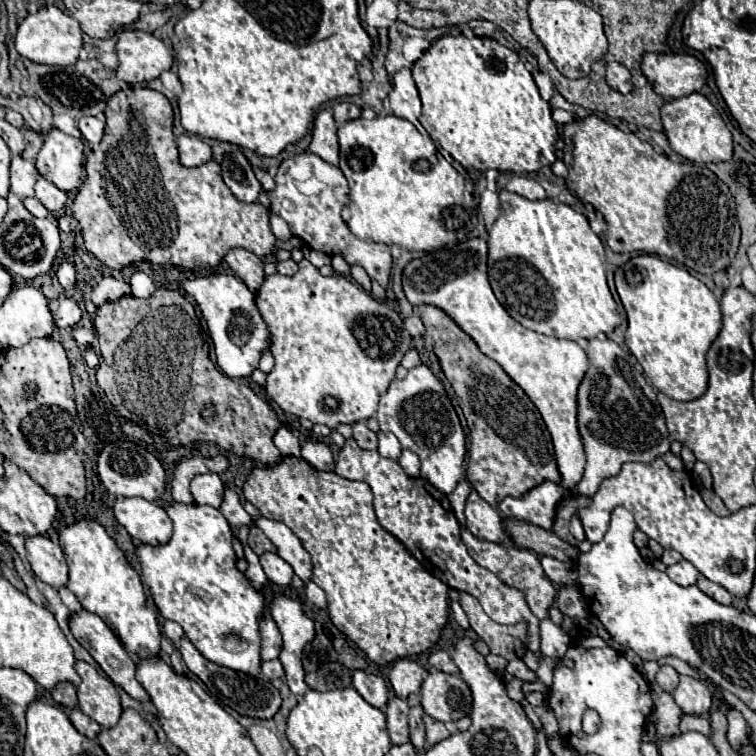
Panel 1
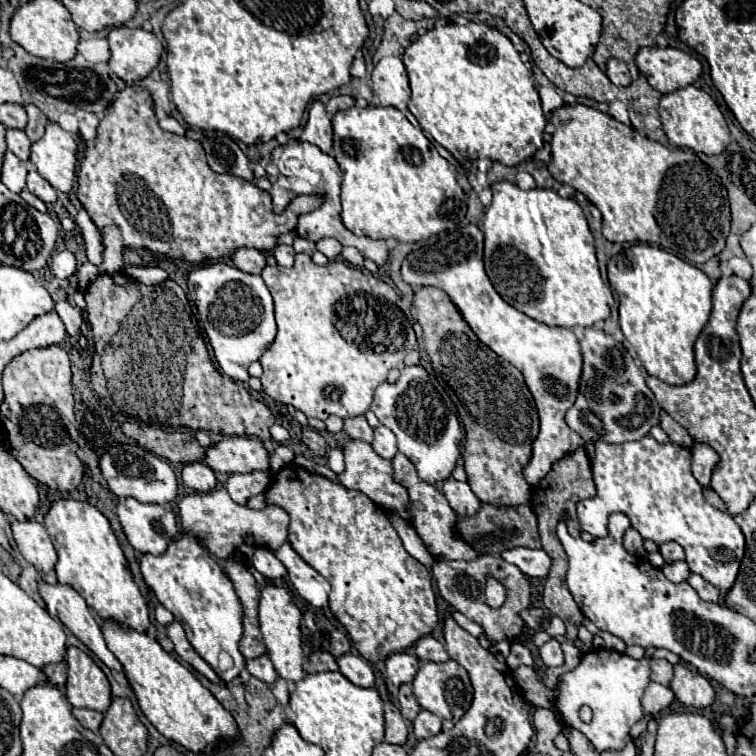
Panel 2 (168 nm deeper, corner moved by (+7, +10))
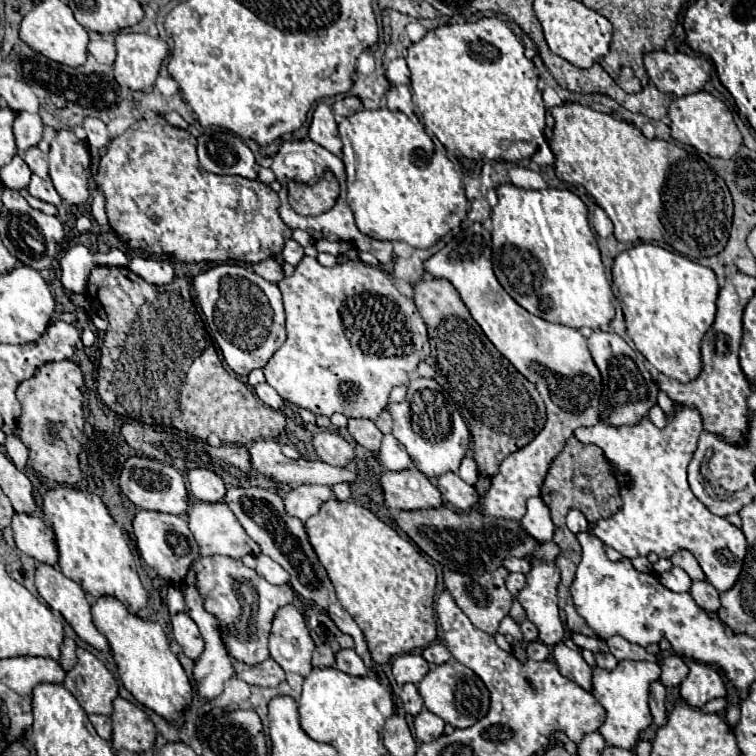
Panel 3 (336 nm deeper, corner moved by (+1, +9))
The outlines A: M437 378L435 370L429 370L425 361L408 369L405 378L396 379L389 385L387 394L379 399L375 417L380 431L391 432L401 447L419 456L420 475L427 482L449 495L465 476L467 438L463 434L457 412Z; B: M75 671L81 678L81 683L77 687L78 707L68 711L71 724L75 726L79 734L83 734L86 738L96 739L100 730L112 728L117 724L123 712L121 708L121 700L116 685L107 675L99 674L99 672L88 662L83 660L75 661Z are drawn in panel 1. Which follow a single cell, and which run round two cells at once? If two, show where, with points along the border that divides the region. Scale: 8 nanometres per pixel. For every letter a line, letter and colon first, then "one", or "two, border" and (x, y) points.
A: one
B: two, border (77, 707), (94, 719), (102, 728)

